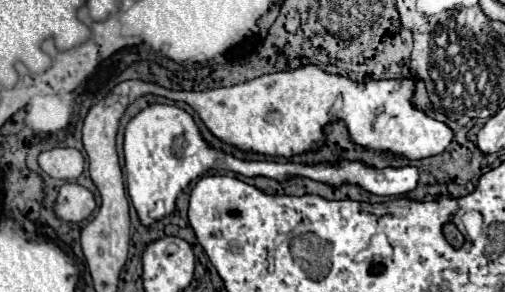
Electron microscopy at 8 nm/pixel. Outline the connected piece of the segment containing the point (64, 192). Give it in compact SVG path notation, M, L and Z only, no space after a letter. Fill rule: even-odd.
M70 181L60 187L54 211L64 221L82 221L94 211L94 207L94 195L86 187Z

